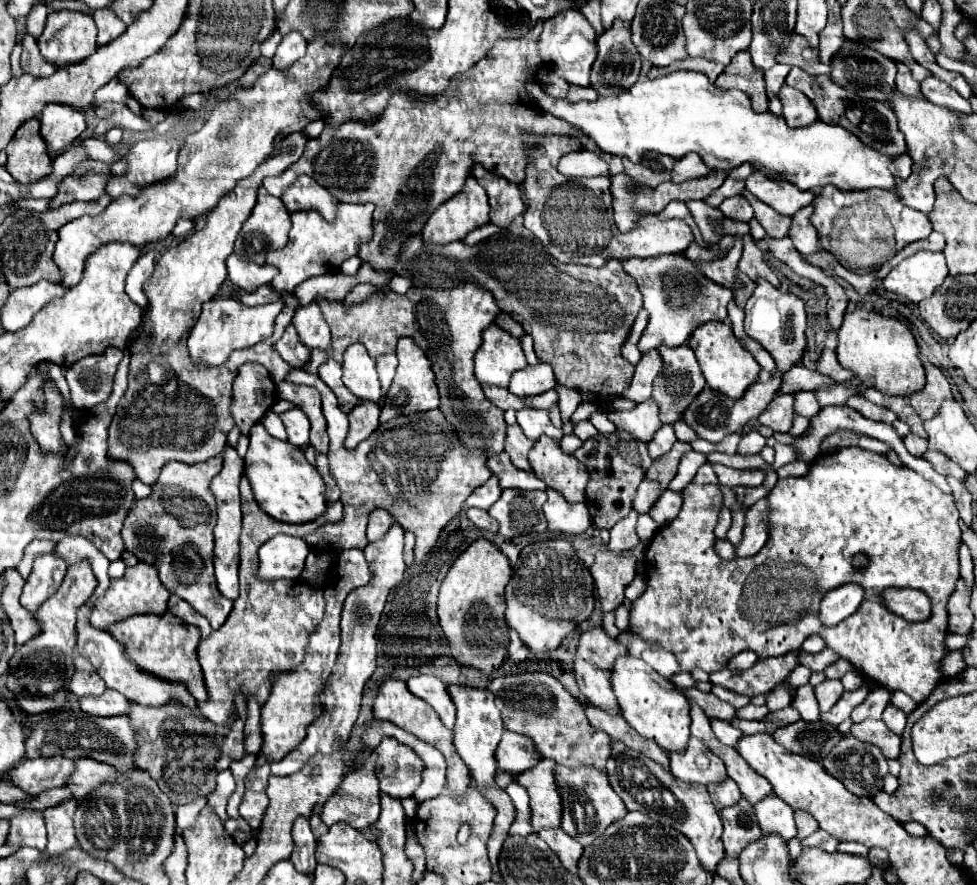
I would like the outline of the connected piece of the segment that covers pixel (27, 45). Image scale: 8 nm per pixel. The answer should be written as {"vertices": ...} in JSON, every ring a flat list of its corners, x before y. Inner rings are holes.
{"vertices":[[26,35,22,45,24,45,24,53,22,53,22,69,24,69,24,73,28,73,32,77,38,77,38,79,44,79,44,77,50,77,50,73,56,71,56,67,50,65,40,55,38,41,32,35]]}

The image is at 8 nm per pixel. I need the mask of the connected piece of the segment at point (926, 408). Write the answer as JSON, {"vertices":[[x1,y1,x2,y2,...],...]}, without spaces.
{"vertices":[[924,363,924,369,926,369,926,385,924,385,924,389,908,395,908,401,916,409,920,419,926,421,926,419,934,417,942,399,952,397,952,389,940,367,932,365,932,363]]}

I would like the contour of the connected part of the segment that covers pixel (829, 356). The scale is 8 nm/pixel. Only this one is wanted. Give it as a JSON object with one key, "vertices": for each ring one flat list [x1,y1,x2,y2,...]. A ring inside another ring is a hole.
{"vertices":[[824,349,822,355,820,355,820,359,818,359,818,373,828,375,828,377,830,377,832,381,836,381,836,383,848,383,848,381,852,381,852,379,856,377,852,371,844,369,844,367,838,363,836,353,830,351,830,349]]}

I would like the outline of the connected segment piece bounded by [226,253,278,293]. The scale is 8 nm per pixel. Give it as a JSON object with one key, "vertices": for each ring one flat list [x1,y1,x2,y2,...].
{"vertices":[[234,253,226,259,226,265,230,281,246,293,256,291,260,285,268,285,278,275,278,269,274,269,272,265,250,265,234,257]]}

